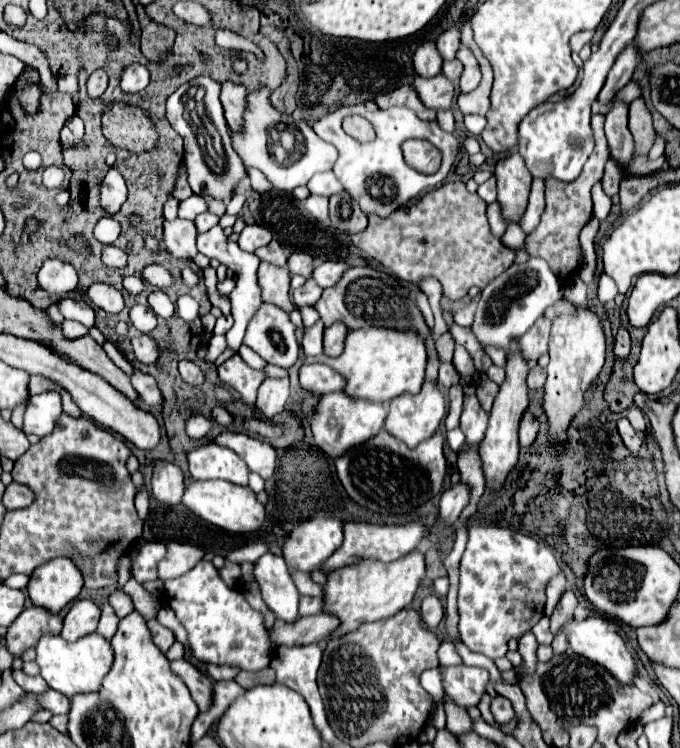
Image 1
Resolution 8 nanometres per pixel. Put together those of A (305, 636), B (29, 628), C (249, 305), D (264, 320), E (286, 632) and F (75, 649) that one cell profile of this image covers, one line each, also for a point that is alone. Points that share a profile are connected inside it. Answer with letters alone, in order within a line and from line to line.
A E
B
C
D
F

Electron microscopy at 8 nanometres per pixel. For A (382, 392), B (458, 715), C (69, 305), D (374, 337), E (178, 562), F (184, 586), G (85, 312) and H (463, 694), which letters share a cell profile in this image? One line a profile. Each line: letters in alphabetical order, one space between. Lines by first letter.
A D
B
C G
E
F
H

